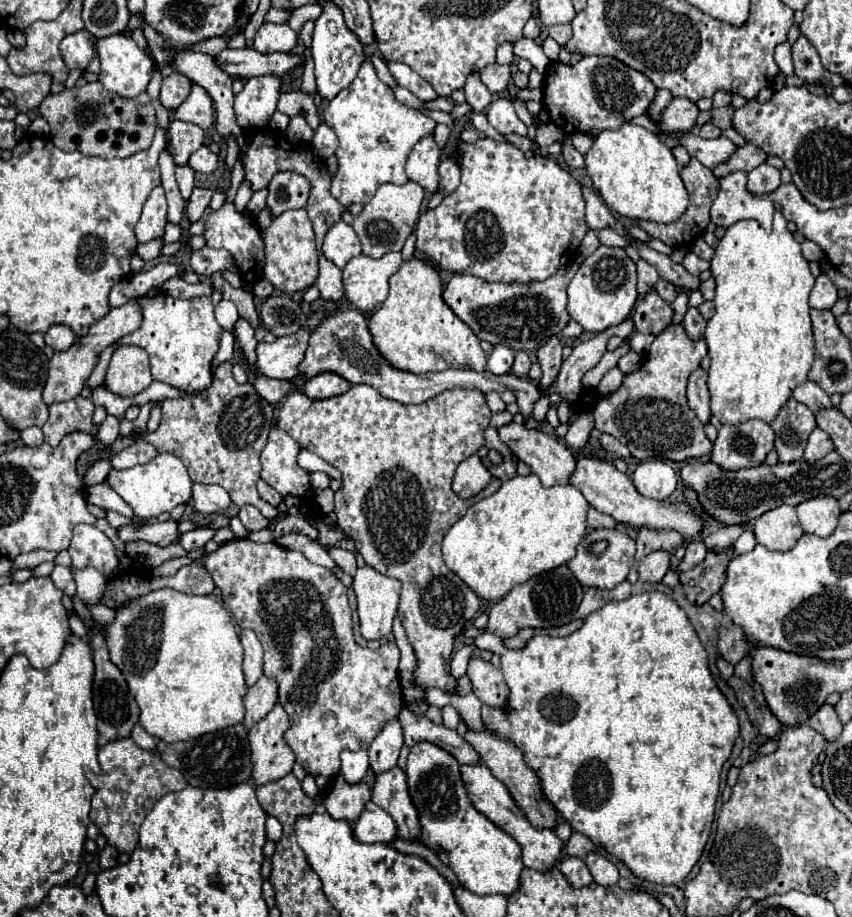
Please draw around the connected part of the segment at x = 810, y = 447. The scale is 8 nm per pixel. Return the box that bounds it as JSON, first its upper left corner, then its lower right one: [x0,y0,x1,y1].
[803,428,833,462]

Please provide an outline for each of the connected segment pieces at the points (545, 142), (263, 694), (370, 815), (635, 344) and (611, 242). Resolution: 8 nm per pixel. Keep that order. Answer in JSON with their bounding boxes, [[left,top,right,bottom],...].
[[535,122,563,154],[245,676,277,728],[353,802,395,842],[631,334,655,354],[597,228,631,248]]

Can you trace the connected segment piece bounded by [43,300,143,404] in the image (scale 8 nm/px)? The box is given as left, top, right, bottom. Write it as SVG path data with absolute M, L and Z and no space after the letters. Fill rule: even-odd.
M131 300L119 308L111 308L107 312L105 318L101 318L99 322L95 322L89 330L87 336L79 338L79 342L75 342L67 352L55 352L53 358L49 360L49 378L45 382L45 390L43 390L43 400L47 404L53 404L53 402L65 402L65 400L73 400L75 396L79 396L81 388L85 386L89 374L93 372L95 364L97 364L97 358L99 354L109 346L113 344L115 340L119 340L121 336L125 334L131 334L135 332L135 328L139 328L143 316L139 312L139 304L137 300Z

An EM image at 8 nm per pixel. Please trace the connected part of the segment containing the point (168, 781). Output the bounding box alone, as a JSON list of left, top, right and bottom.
[91,738,187,854]

